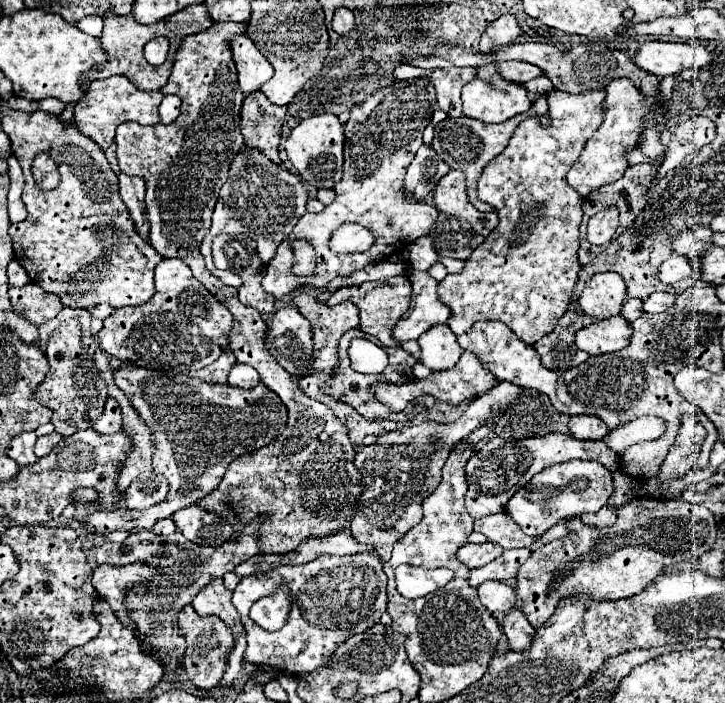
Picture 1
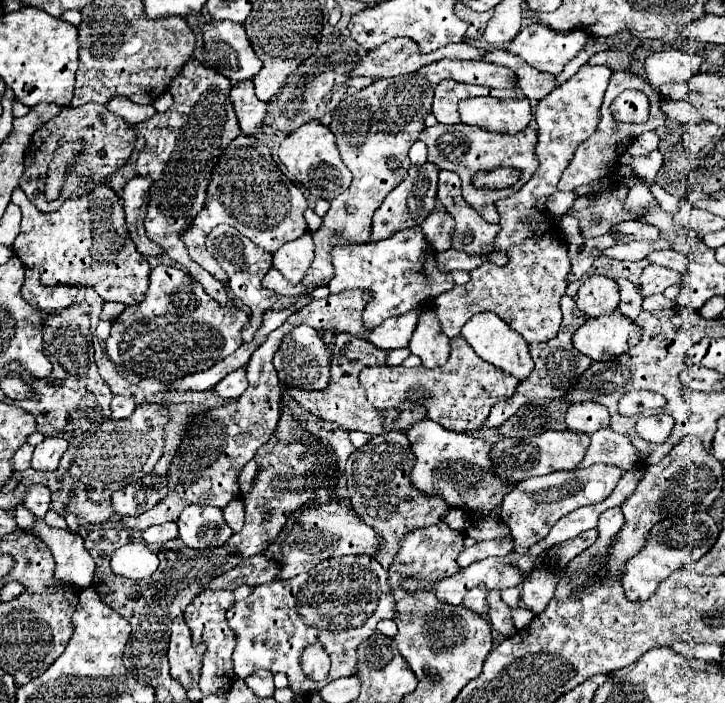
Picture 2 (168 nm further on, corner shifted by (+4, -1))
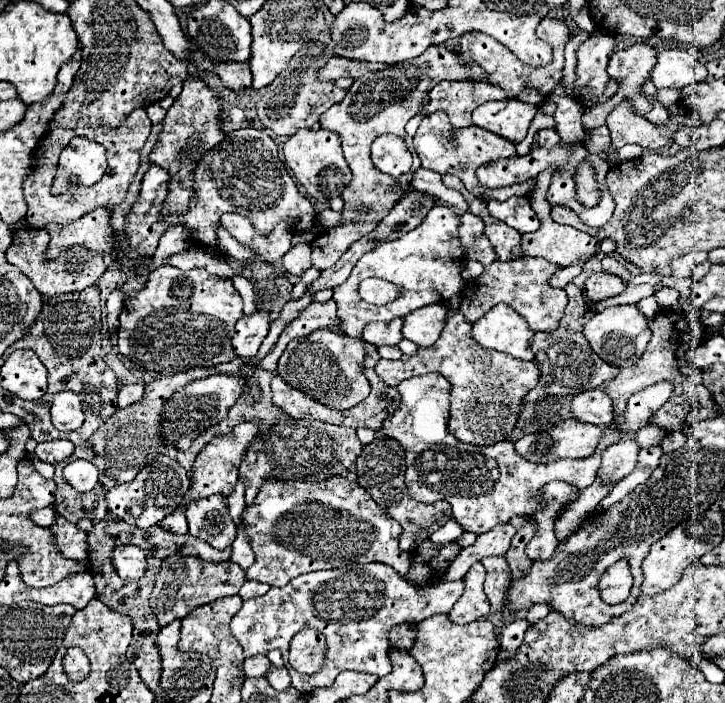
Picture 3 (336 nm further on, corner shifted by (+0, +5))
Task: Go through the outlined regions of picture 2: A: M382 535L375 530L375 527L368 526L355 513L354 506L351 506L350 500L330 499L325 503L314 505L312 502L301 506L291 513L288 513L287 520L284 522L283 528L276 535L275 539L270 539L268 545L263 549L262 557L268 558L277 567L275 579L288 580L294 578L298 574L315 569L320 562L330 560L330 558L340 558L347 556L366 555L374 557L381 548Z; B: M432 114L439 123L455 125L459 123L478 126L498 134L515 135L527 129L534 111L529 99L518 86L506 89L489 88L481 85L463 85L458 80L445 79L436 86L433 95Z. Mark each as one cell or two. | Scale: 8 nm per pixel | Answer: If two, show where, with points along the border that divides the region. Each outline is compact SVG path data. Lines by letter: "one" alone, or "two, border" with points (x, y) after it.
A: one
B: two, border (525, 97), (475, 96), (465, 98), (457, 106), (461, 122)

